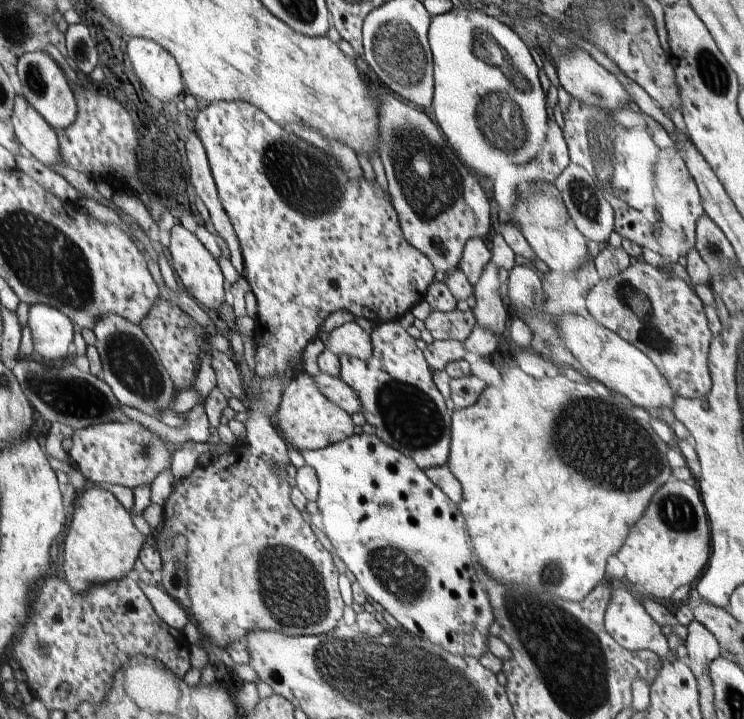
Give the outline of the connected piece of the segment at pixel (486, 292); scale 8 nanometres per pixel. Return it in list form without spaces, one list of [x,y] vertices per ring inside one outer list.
[[[490,260],[475,284],[473,294],[476,297],[476,306],[472,309],[477,324],[498,334],[498,337],[504,332],[506,319],[511,317],[509,307],[500,298],[500,285],[498,268]]]

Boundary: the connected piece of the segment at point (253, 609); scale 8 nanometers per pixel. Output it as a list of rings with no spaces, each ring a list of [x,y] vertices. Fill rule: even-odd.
[[[261,378],[260,392],[253,396],[250,394],[249,401],[246,403],[248,420],[245,426],[247,435],[241,444],[236,444],[232,450],[222,455],[212,455],[212,461],[206,468],[195,467],[190,476],[182,480],[174,480],[172,492],[163,504],[163,522],[161,529],[164,530],[166,536],[182,535],[188,540],[186,546],[186,566],[188,568],[188,600],[190,600],[190,616],[194,618],[194,623],[201,631],[204,637],[210,638],[215,649],[226,649],[228,644],[234,640],[243,640],[244,636],[252,630],[272,630],[284,633],[288,636],[302,635],[322,635],[334,630],[336,622],[342,618],[344,612],[344,602],[340,596],[340,588],[338,588],[338,568],[334,566],[334,560],[330,556],[330,552],[326,550],[324,542],[318,542],[318,538],[314,536],[314,532],[310,530],[310,526],[304,522],[304,518],[300,516],[300,512],[294,508],[294,504],[290,502],[290,486],[288,482],[282,482],[276,474],[272,474],[270,466],[272,460],[276,466],[289,466],[288,464],[288,448],[284,444],[284,440],[280,438],[280,434],[276,432],[276,428],[272,426],[270,416],[277,414],[279,404],[283,398],[283,390],[286,385],[280,378]]]

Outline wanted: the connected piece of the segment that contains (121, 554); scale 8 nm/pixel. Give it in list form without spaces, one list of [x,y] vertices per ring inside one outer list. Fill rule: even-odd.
[[[98,486],[80,493],[76,498],[72,524],[67,533],[62,545],[63,572],[71,588],[80,594],[88,592],[94,584],[126,576],[144,544],[144,535],[136,530],[130,512],[114,498],[114,494]]]

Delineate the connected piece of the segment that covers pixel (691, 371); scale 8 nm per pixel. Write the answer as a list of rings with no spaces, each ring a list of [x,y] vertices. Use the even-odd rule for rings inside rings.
[[[640,257],[636,264],[630,264],[624,272],[609,278],[600,277],[588,295],[586,306],[591,318],[612,329],[612,332],[619,333],[624,340],[647,353],[677,397],[702,398],[710,392],[712,381],[708,368],[708,354],[713,334],[708,328],[703,302],[692,285],[669,275],[664,269],[653,267]]]

